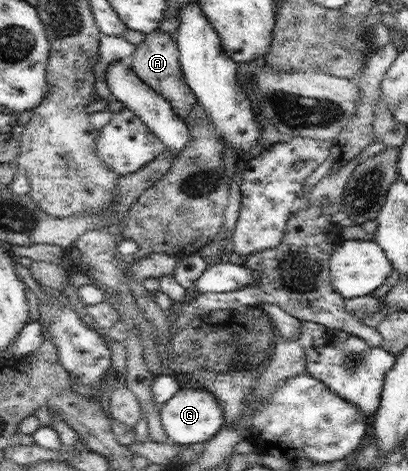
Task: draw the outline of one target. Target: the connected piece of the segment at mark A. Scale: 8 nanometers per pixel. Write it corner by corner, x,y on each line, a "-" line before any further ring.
158,29
155,36
146,35
144,42
134,50
133,62
130,65
140,80
143,80
151,89
154,89
172,104
178,118
185,119
190,114
192,107
196,105
197,98
186,84
184,73
180,69
179,52
174,34
166,34

